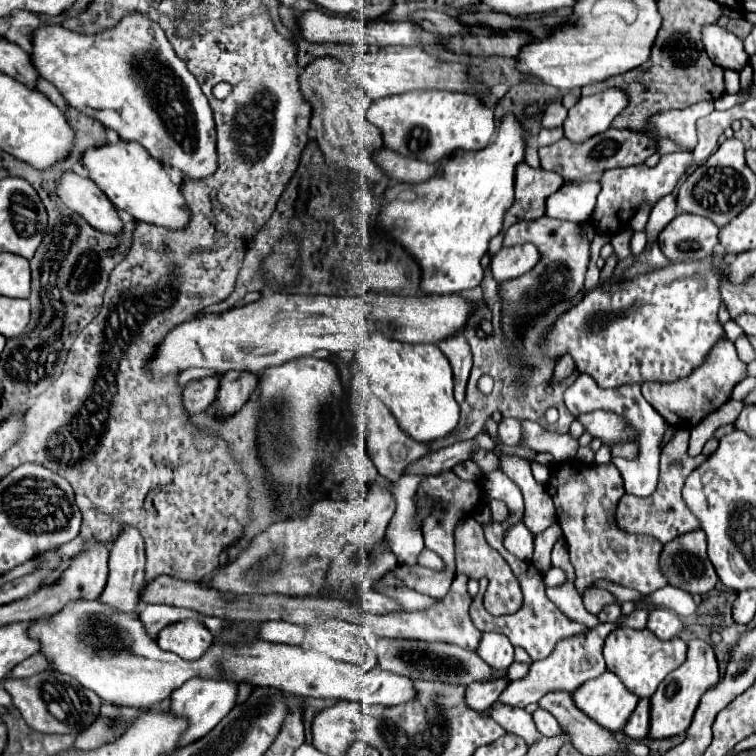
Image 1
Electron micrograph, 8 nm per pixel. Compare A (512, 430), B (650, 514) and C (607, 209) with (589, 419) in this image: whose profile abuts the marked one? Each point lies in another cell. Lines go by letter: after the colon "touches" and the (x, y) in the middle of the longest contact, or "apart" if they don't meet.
A: apart
B: apart
C: apart

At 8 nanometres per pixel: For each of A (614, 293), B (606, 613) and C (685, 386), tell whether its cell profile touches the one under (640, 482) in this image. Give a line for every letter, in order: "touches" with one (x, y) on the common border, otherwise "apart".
A: touches (607, 387)
B: apart
C: touches (652, 406)

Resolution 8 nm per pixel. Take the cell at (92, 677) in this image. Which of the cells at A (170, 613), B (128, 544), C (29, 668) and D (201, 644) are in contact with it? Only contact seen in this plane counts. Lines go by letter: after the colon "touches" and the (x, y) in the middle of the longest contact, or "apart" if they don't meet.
A: touches (146, 627)
B: touches (117, 608)
C: touches (45, 657)
D: touches (180, 656)

